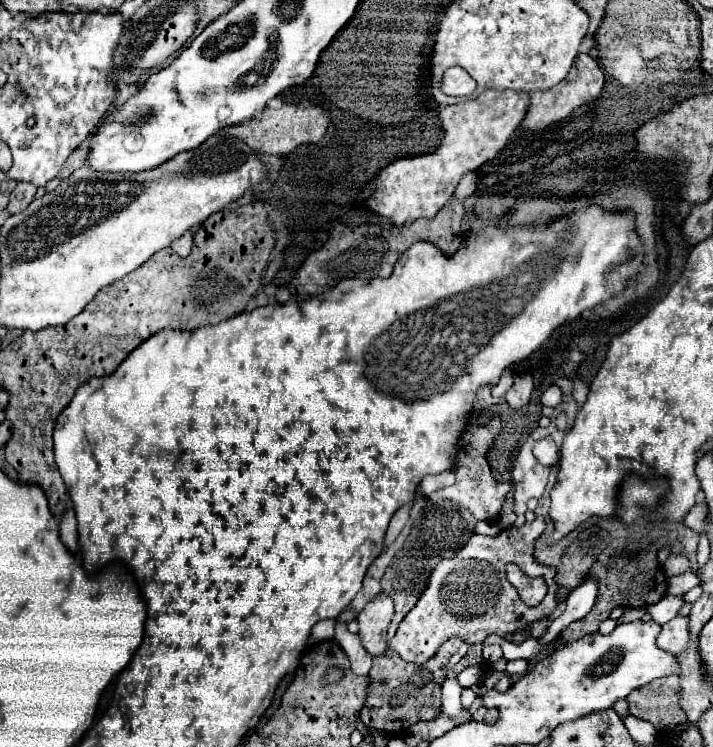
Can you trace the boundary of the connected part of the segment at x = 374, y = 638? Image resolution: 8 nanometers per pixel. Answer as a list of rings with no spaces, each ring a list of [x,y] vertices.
[[[378,593],[366,607],[358,613],[358,635],[362,645],[370,655],[384,655],[388,649],[386,629],[394,615],[394,603],[386,593]]]

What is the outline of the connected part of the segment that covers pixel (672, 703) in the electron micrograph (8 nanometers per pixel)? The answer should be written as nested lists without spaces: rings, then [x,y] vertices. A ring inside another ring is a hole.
[[[670,675],[666,679],[656,679],[628,697],[628,707],[634,717],[650,721],[656,729],[674,729],[676,725],[686,725],[686,715],[680,707],[680,677]]]

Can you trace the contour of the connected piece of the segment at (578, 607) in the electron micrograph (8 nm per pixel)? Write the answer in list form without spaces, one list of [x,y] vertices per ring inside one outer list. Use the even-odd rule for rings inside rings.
[[[586,577],[576,589],[572,589],[566,599],[566,611],[558,619],[554,619],[546,633],[539,638],[543,648],[554,641],[560,635],[560,631],[568,627],[572,621],[582,619],[592,609],[596,595],[598,595],[598,581],[590,577]]]

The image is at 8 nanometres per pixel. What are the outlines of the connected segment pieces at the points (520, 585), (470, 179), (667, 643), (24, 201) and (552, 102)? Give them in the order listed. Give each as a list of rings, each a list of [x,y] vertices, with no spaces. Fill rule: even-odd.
[[[508,566],[508,581],[514,585],[520,598],[526,605],[538,605],[546,595],[546,583],[541,577],[532,579],[526,576],[517,566]]]
[[[468,171],[468,173],[460,179],[460,183],[458,183],[454,195],[456,195],[458,199],[464,199],[466,195],[474,193],[474,189],[476,189],[476,181],[478,181],[478,173],[476,173],[476,171]]]
[[[674,617],[662,627],[662,633],[658,635],[658,647],[668,653],[682,653],[690,641],[690,629],[686,617]]]
[[[18,183],[16,189],[14,189],[12,195],[10,195],[10,203],[8,203],[6,211],[8,211],[10,215],[16,215],[16,213],[24,211],[24,209],[32,203],[32,199],[34,199],[34,195],[36,195],[36,189],[38,189],[38,187],[32,185],[32,183]]]
[[[578,53],[576,59],[574,59],[574,65],[570,67],[570,73],[566,75],[566,79],[562,79],[558,85],[554,85],[552,89],[546,89],[546,91],[536,91],[536,93],[530,93],[530,109],[526,113],[526,119],[522,123],[522,127],[530,129],[530,131],[540,131],[540,129],[546,129],[550,127],[552,123],[568,117],[576,107],[580,107],[582,103],[588,103],[592,99],[596,99],[600,95],[604,87],[604,73],[602,69],[598,67],[598,61],[588,55],[588,53]]]

